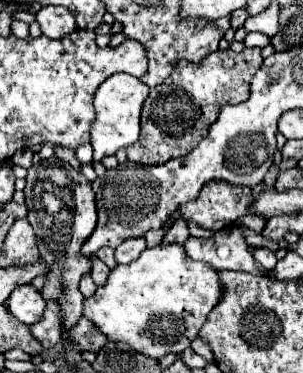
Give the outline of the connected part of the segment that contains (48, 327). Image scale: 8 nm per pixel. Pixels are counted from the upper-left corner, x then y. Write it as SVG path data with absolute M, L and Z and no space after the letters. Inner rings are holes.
M50 302L46 306L46 312L42 320L34 326L30 326L30 332L34 338L42 344L42 348L54 346L62 338L62 316L60 316L60 306L56 302Z

